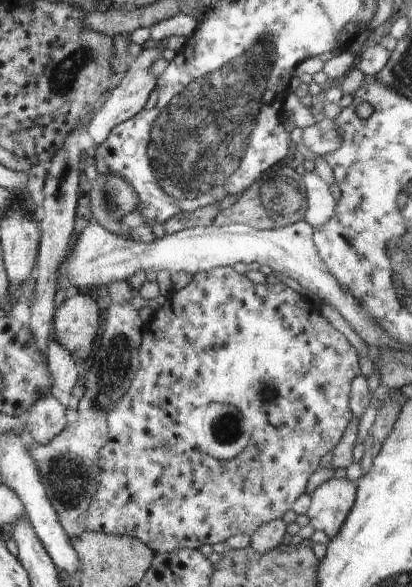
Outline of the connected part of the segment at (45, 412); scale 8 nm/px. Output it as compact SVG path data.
M52 392L45 394L29 409L27 426L31 433L30 441L37 444L47 444L67 427L67 408L54 398Z

